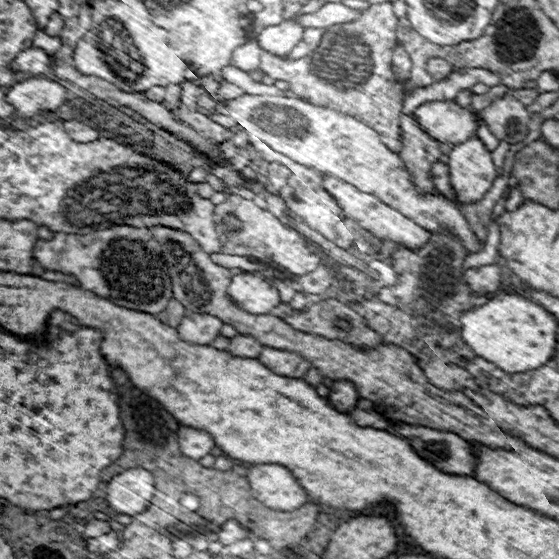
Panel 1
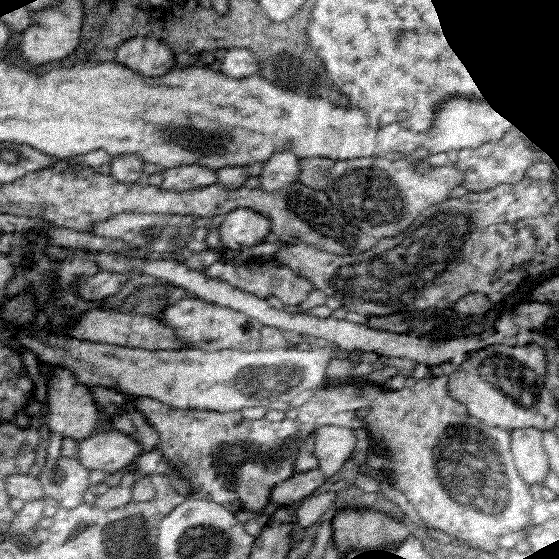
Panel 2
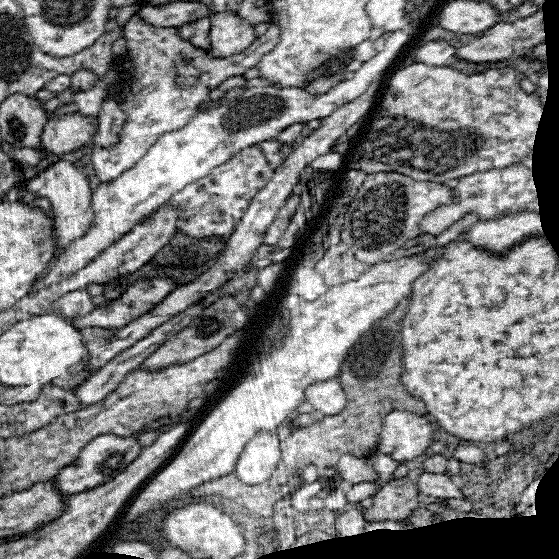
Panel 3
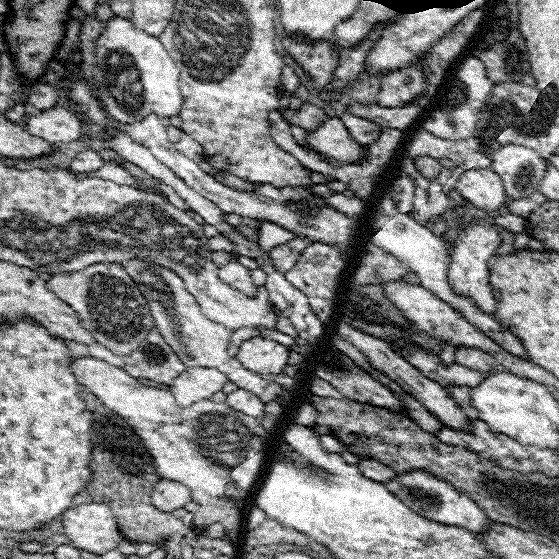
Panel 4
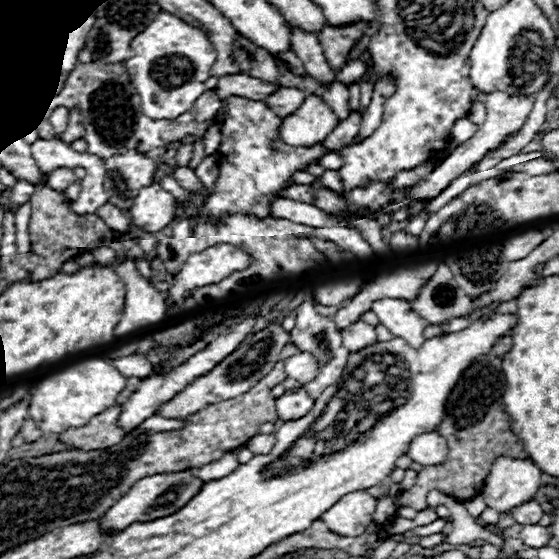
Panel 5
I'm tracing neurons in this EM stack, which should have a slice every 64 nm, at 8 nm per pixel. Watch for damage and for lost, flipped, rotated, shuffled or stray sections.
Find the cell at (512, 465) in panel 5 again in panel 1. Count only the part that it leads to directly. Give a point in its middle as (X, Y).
(129, 494)

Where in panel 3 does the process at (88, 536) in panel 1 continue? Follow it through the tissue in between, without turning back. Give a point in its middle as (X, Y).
(437, 465)

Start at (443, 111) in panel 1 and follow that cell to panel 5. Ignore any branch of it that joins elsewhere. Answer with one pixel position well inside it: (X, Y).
(152, 210)

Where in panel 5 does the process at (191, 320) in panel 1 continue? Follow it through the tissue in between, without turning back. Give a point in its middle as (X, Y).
(401, 320)

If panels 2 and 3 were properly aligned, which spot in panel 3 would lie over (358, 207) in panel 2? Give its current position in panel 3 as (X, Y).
(363, 215)

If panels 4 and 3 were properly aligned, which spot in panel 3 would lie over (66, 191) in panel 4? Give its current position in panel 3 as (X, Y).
(426, 97)

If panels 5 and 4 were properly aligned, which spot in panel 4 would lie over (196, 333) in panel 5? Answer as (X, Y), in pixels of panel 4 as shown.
(401, 342)

